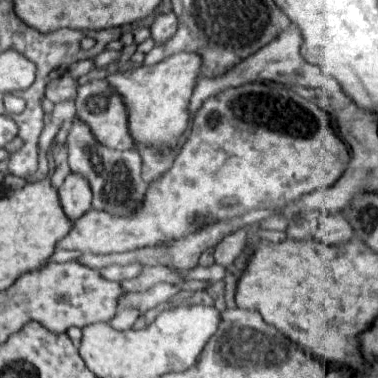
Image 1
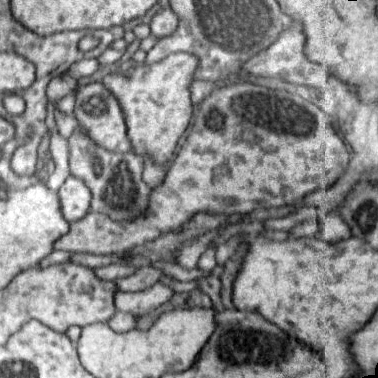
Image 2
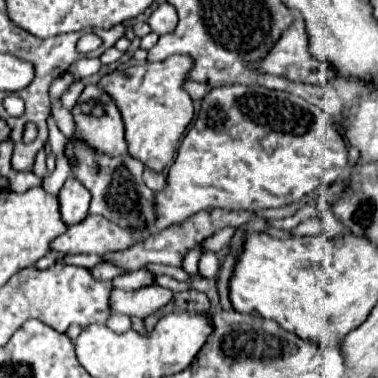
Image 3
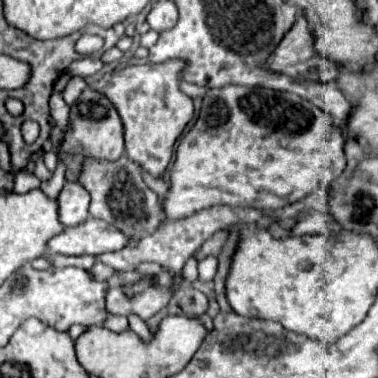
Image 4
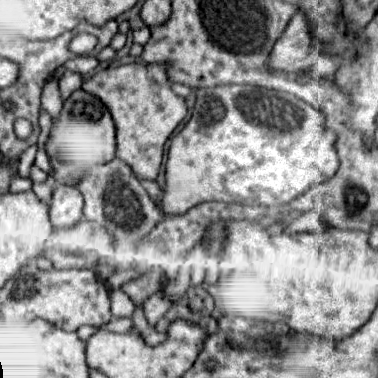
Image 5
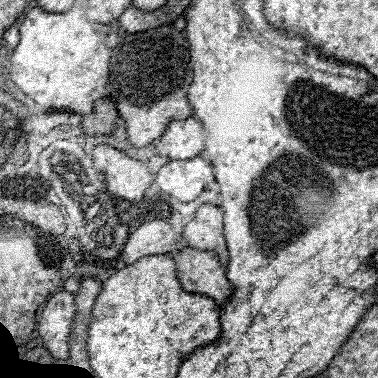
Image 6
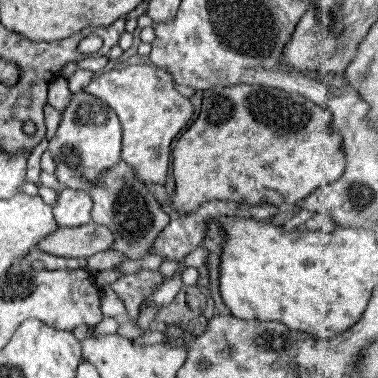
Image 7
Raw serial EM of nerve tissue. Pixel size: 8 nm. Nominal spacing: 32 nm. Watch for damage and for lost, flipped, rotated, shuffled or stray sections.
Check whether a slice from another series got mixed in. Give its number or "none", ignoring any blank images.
6

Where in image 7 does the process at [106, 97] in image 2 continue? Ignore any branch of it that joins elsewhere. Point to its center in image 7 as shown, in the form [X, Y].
[88, 142]

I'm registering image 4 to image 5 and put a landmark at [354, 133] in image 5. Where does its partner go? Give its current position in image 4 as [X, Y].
[361, 134]

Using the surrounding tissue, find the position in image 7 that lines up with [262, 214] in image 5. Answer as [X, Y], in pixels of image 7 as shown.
[269, 215]

